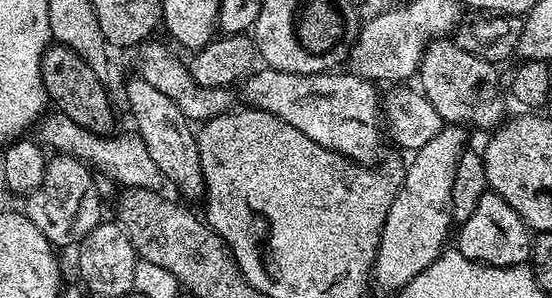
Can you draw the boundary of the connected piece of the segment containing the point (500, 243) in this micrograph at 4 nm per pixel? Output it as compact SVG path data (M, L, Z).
M488 190L484 194L481 202L477 202L473 214L469 214L469 218L462 221L458 228L457 251L473 262L498 268L512 268L518 264L526 265L531 259L532 229L519 217L517 210L513 210L513 206L505 202L505 198L493 191Z

